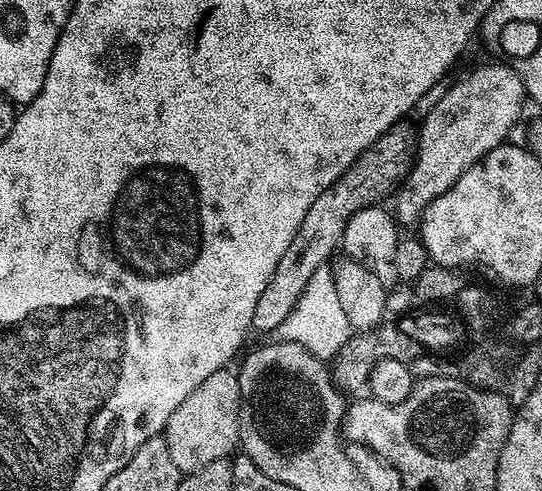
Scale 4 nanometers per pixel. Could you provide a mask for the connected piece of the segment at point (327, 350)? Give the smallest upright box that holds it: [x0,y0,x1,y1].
[278,265,352,360]

